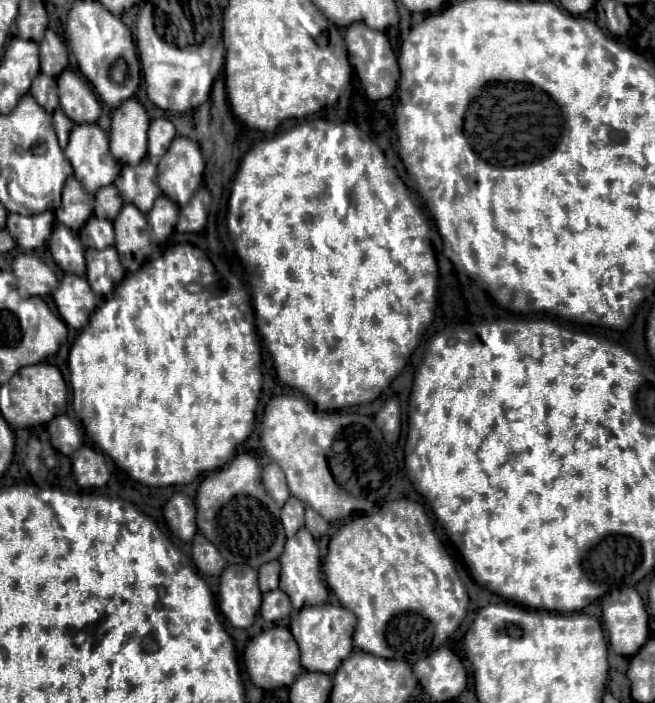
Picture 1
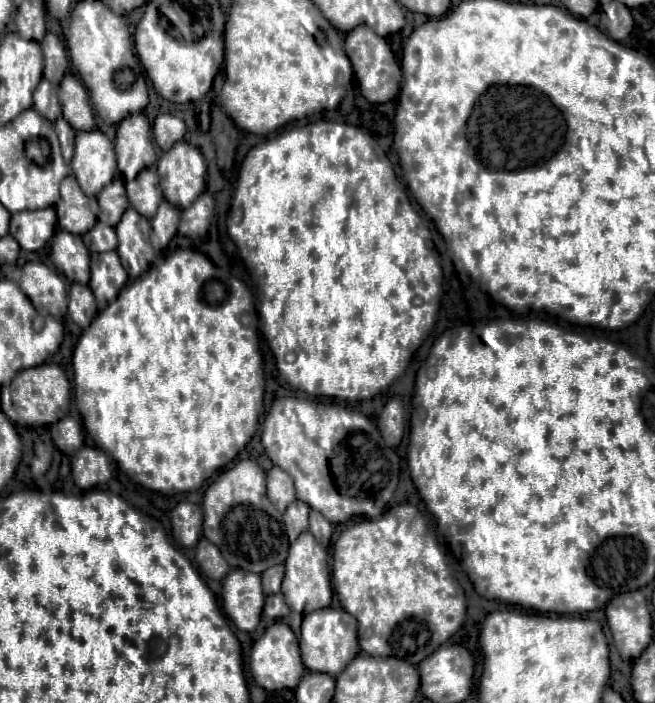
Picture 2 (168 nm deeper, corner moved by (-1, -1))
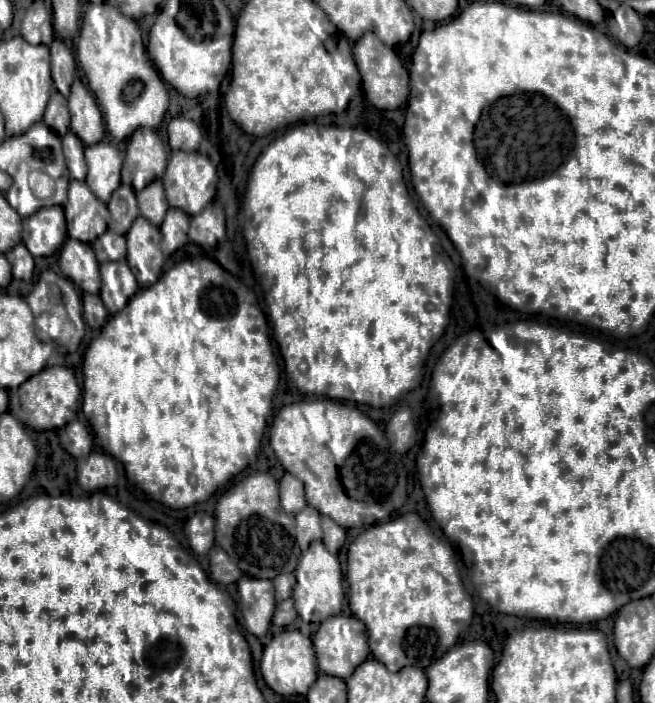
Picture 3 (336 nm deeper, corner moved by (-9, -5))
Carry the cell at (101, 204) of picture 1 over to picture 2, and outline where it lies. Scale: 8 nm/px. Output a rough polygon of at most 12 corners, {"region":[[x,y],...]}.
{"region":[[124,180],[98,194],[100,220],[116,226],[128,208]]}

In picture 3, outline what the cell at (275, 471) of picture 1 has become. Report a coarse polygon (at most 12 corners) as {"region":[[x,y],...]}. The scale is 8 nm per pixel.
{"region":[[288,472],[280,480],[280,504],[290,516],[306,506],[302,482]]}

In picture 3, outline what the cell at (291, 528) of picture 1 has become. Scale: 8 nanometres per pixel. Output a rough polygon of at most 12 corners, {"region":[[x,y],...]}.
{"region":[[306,506],[296,516],[296,542],[306,550],[322,536],[320,512]]}

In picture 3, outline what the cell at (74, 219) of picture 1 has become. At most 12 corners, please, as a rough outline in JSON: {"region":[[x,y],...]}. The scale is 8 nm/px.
{"region":[[72,180],[64,206],[68,236],[92,242],[106,232],[98,198]]}

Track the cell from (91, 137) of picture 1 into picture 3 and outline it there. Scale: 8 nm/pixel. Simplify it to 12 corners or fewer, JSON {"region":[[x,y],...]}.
{"region":[[108,142],[86,146],[86,184],[102,202],[120,186],[122,154]]}

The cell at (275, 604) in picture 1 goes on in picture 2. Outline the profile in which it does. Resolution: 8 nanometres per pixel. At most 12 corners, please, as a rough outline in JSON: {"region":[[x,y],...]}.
{"region":[[282,594],[266,598],[264,616],[280,620],[290,614]]}

